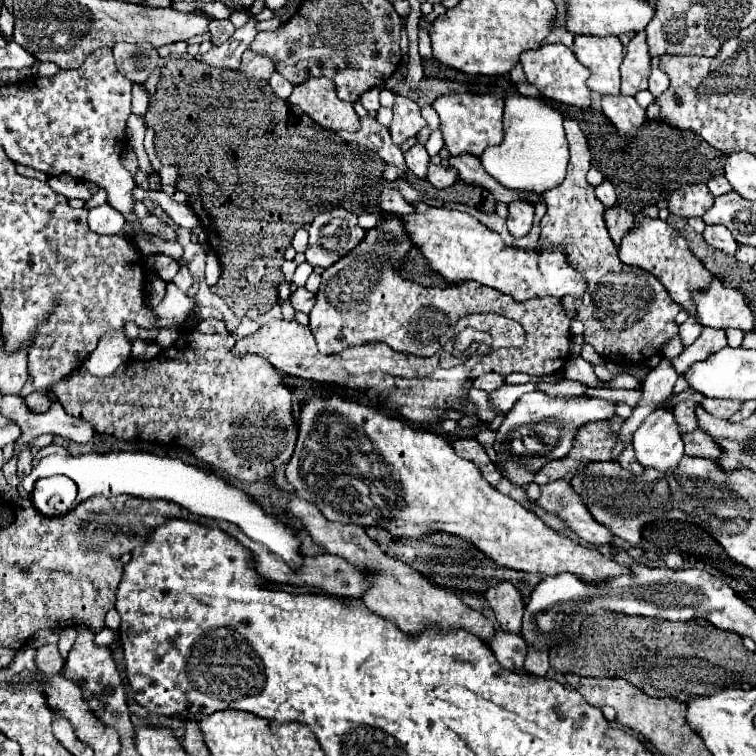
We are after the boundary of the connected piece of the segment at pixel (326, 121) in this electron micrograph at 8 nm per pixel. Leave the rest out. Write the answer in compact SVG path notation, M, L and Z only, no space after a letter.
M310 77L308 81L296 85L292 95L288 97L288 103L298 105L326 129L360 129L360 117L356 115L352 103L338 99L336 85L330 77Z

